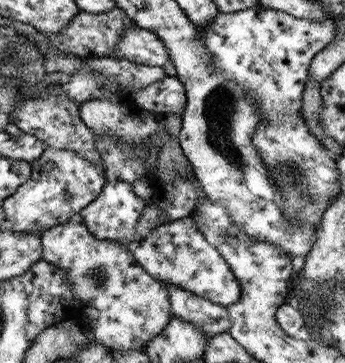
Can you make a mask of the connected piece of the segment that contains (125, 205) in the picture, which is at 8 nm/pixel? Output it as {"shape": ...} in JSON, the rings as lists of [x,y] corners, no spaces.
{"shape":[[[110,179],[108,184],[104,184],[102,194],[92,204],[88,204],[88,207],[79,212],[82,221],[84,221],[83,225],[86,225],[88,231],[100,240],[136,240],[138,238],[138,229],[136,229],[138,220],[150,202],[136,197],[134,191],[133,184]]]}

